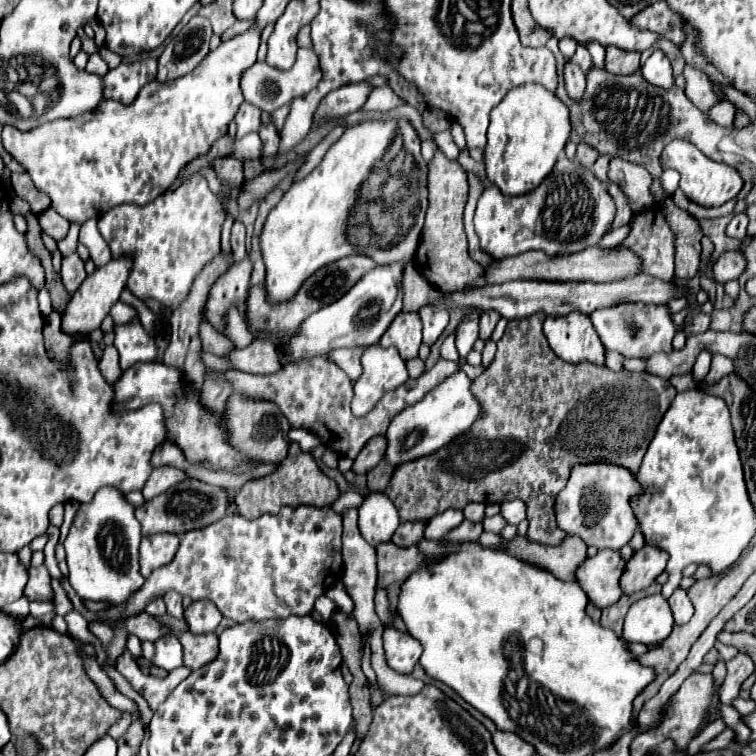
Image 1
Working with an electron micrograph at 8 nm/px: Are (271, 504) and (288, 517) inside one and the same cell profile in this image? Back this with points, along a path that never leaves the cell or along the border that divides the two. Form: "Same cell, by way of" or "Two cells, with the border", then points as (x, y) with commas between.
Two cells, with the border (235, 512), (247, 520), (256, 520), (265, 514), (278, 514), (283, 506), (292, 506), (293, 508), (298, 508), (302, 505), (331, 507)

